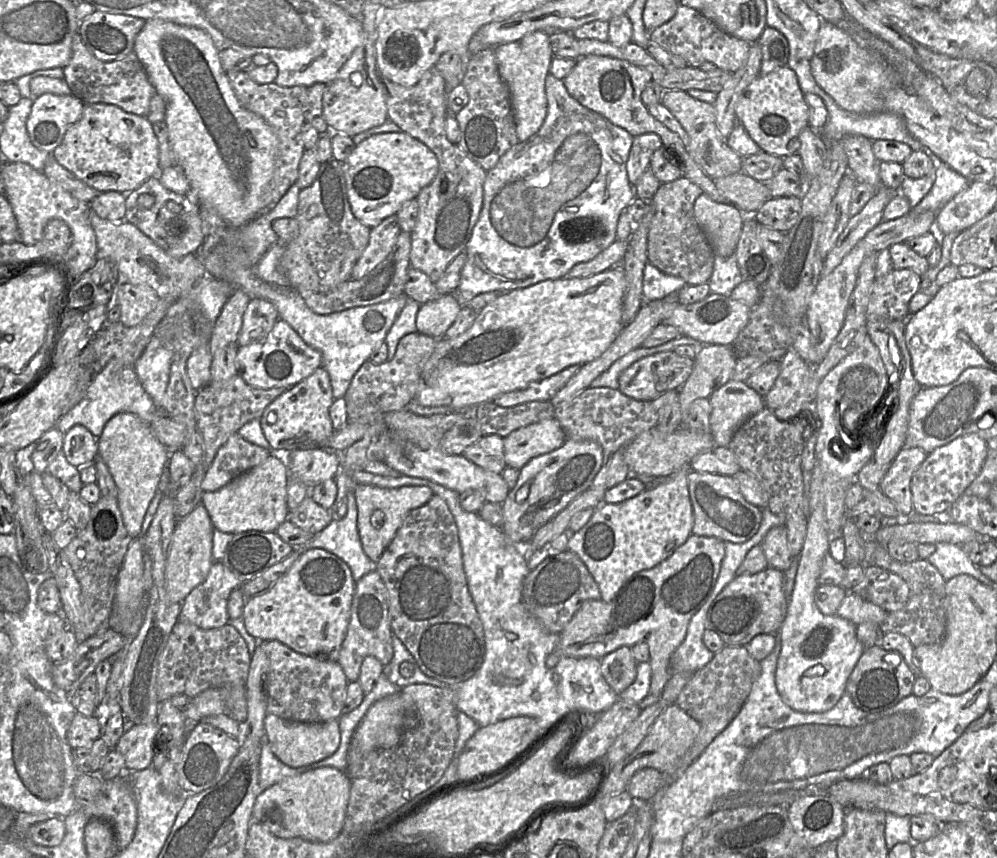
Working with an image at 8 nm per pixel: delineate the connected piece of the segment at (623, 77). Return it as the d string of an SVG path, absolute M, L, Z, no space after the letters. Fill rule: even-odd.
M588 55L580 57L570 73L562 79L568 93L584 107L601 114L611 123L625 129L633 137L644 133L657 134L664 147L671 149L683 165L682 177L698 185L712 200L731 203L716 188L714 179L708 176L691 158L683 141L664 124L656 120L641 99L645 86L652 80L646 69L607 56Z

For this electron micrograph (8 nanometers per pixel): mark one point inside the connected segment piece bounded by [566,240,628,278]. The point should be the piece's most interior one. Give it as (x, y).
(613, 255)

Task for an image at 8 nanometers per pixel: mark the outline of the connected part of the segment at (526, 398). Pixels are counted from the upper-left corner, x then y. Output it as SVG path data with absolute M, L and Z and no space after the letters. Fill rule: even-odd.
M570 366L549 378L534 382L524 389L504 393L496 397L493 402L500 407L514 407L532 401L550 401L568 383L580 366Z

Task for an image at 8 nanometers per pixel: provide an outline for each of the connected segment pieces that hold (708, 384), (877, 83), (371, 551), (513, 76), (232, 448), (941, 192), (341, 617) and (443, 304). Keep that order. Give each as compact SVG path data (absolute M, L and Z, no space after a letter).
M704 344L698 349L693 370L678 392L684 418L695 400L708 398L730 381L737 359L729 345Z
M822 21L810 62L812 75L817 84L844 110L858 114L876 114L885 110L885 99L890 90L900 85L899 76L881 58L860 47L851 36L836 25Z
M371 485L353 486L357 504L357 529L365 554L376 563L384 550L393 540L407 514L426 504L433 496L427 486L402 486L398 488L380 488Z
M534 31L518 41L497 45L494 50L499 74L510 92L517 137L526 141L538 131L547 114L545 79L553 58L549 36Z
M232 434L218 449L201 482L203 491L216 491L242 473L260 465L272 450L265 449Z
M941 161L936 164L933 174L935 180L932 185L932 188L915 207L910 209L909 212L913 212L914 214L921 214L926 211L932 211L934 213L937 213L958 192L966 188L971 182L976 182L969 181L967 178L965 178L964 176L962 176L961 174L950 168L947 164Z
M305 548L268 591L246 599L242 614L245 628L258 641L276 640L300 654L337 661L350 621L355 583L349 566L339 557L322 548Z
M457 291L423 304L416 316L417 332L435 339L444 337L460 310Z

